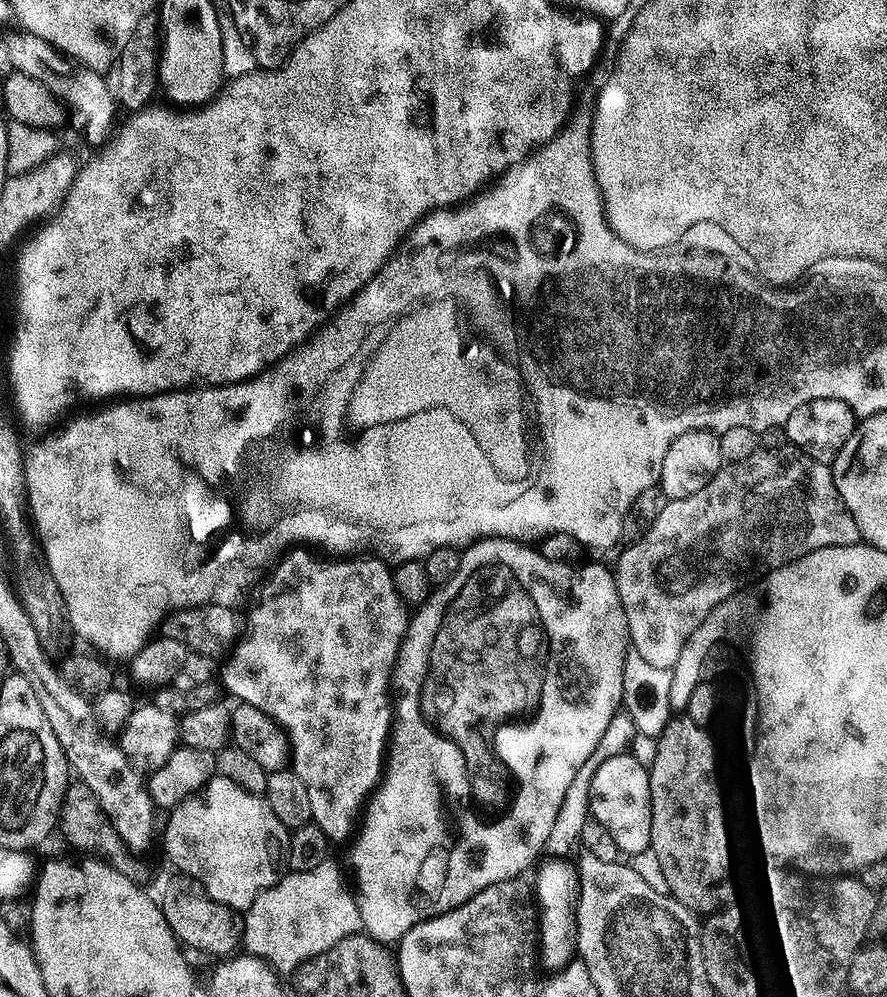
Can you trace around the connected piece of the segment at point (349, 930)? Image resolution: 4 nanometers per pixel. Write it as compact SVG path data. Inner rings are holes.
M332 862L314 866L314 870L288 872L275 884L262 890L242 916L242 948L258 956L279 973L292 971L311 958L333 948L339 940L361 931L360 915L350 888L344 885Z

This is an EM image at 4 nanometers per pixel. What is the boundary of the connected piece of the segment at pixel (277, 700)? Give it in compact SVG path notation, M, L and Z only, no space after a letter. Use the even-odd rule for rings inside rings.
M292 550L287 553L271 569L270 575L272 577L269 578L268 581L264 584L264 589L260 592L260 597L256 600L256 605L253 606L252 609L249 610L248 616L246 612L246 627L243 629L242 635L239 640L236 642L236 647L232 649L231 652L227 653L226 659L223 661L224 669L220 672L220 680L219 683L222 685L224 683L224 688L229 692L230 695L233 696L233 701L249 704L250 706L254 706L258 710L262 710L268 716L271 716L273 720L276 721L277 724L280 725L281 728L284 729L286 733L287 743L292 743L292 764L290 764L291 771L296 772L298 774L298 778L302 778L302 786L306 786L306 795L310 798L310 810L312 811L312 820L317 824L317 826L324 831L325 836L329 838L335 838L335 836L342 836L346 832L346 828L350 822L348 818L348 812L352 812L355 810L356 806L361 802L361 804L365 801L365 798L373 791L373 788L376 786L379 778L382 774L382 763L384 760L384 755L386 752L386 743L390 738L390 729L392 727L392 722L394 719L393 709L390 707L389 701L388 704L384 701L384 688L386 692L386 685L390 680L390 665L393 663L396 650L398 647L398 643L403 639L404 633L408 629L408 621L410 619L409 613L406 611L406 606L402 600L399 599L395 594L395 588L392 585L392 572L390 571L389 565L385 563L385 561L379 558L324 558L328 560L319 560L311 551L308 550Z

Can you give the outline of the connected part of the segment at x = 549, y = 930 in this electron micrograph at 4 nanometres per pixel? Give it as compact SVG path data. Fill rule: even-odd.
M548 860L536 872L536 884L534 883L534 903L538 909L538 960L541 965L552 968L548 970L559 970L564 968L574 958L574 929L576 926L576 902L578 899L578 874L577 871L564 860Z

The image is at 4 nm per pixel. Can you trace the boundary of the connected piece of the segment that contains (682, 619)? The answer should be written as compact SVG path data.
M783 446L784 448L772 448L769 452L752 452L745 460L740 460L737 464L725 463L713 476L694 494L686 498L669 500L661 507L659 514L652 519L651 524L644 529L642 535L635 542L629 543L628 548L616 560L614 575L616 577L616 590L618 598L622 604L622 610L626 616L626 626L628 627L628 639L633 653L641 656L651 666L673 669L678 654L682 651L685 641L695 630L710 610L714 606L723 604L733 599L739 588L747 586L751 580L759 581L768 575L775 568L786 566L814 550L822 550L826 546L850 546L861 543L862 537L850 510L842 502L842 498L834 484L831 467L823 460L815 460L812 456L800 451L795 446Z

